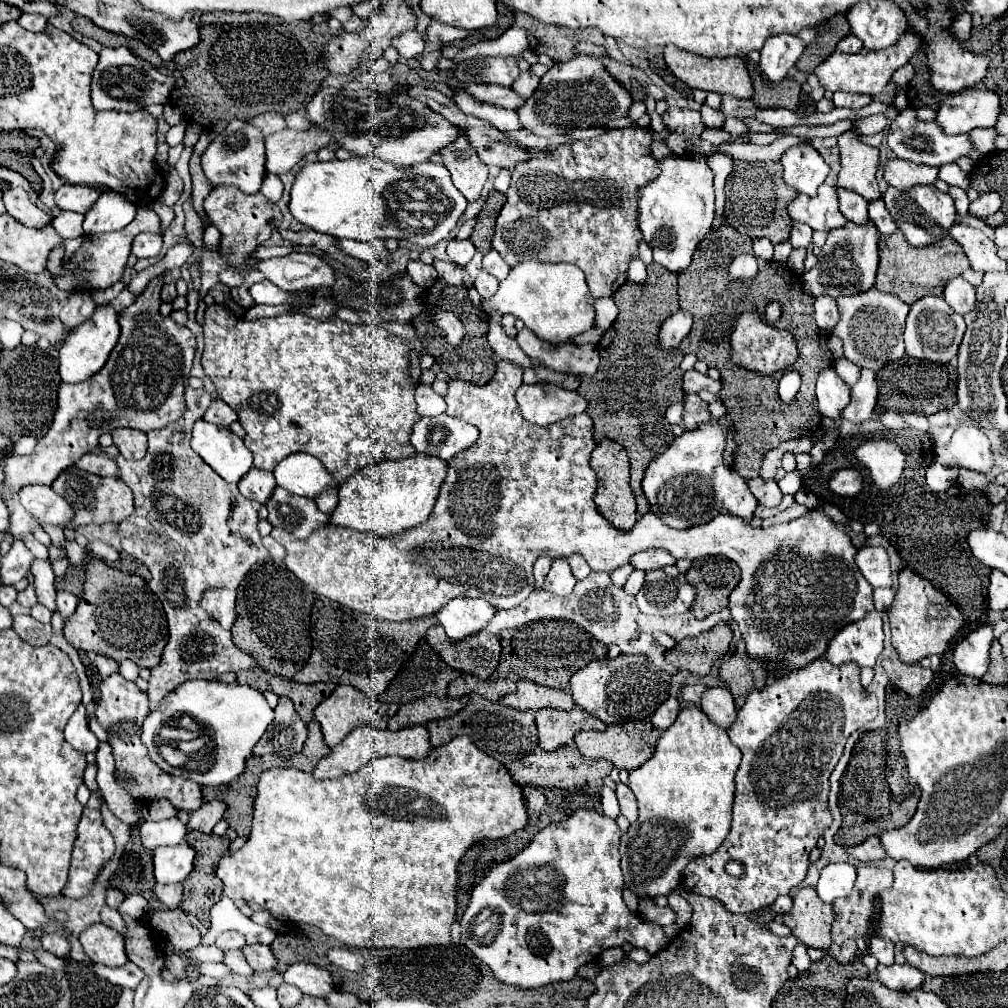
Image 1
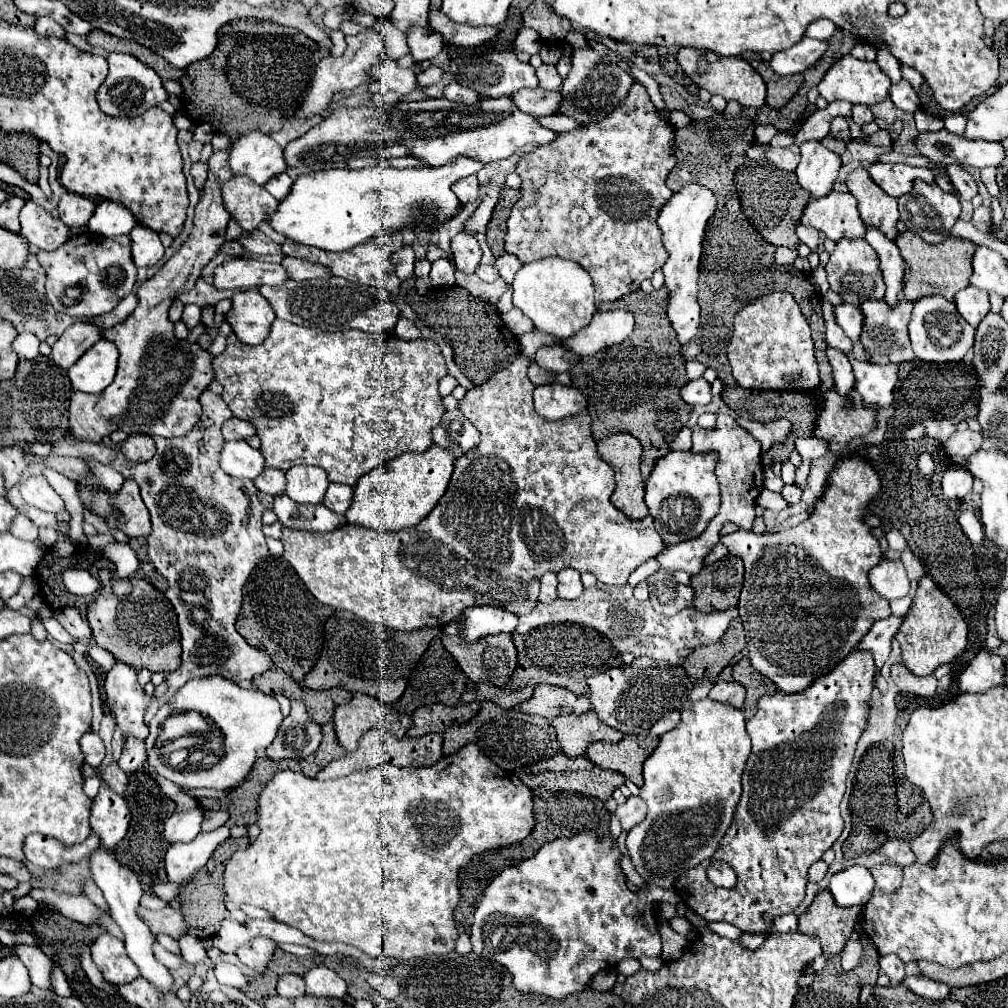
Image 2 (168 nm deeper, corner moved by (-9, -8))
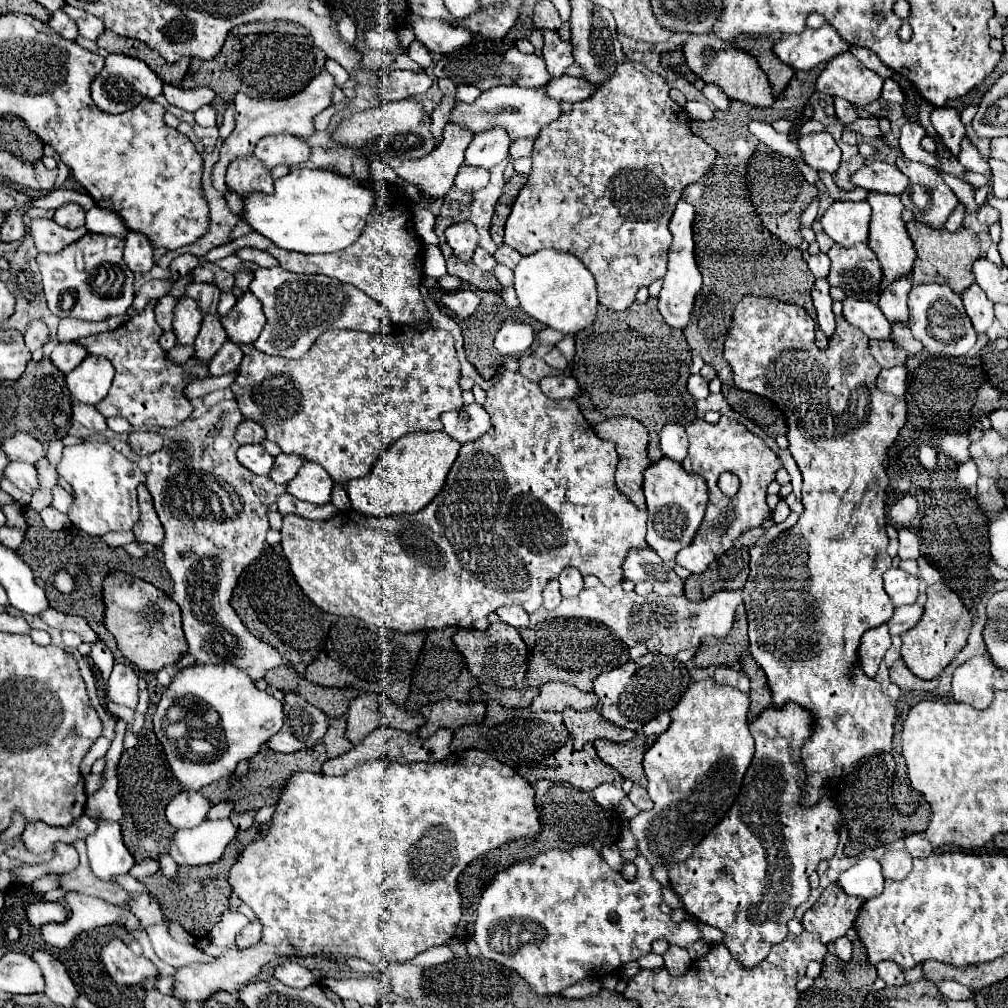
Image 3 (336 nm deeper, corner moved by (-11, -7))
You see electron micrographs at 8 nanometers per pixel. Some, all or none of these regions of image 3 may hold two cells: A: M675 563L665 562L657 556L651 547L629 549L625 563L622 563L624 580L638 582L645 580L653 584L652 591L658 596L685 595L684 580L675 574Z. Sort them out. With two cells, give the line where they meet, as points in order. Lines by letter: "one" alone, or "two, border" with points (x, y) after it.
A: one

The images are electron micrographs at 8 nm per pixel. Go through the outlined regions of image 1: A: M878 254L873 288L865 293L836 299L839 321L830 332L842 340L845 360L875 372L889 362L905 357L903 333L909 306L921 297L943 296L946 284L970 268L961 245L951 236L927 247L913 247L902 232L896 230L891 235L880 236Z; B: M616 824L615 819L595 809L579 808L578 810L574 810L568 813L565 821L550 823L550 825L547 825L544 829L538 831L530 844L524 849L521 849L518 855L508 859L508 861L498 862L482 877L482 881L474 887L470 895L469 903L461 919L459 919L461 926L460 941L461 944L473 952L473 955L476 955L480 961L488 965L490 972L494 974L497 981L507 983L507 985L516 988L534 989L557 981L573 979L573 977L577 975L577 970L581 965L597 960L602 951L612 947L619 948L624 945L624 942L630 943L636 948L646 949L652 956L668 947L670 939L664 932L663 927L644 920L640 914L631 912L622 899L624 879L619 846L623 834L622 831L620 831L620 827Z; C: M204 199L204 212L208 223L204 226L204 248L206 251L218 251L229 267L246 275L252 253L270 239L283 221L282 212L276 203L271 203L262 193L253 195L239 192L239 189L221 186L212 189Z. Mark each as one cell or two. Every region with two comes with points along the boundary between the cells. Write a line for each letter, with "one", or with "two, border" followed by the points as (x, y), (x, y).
A: two, border (872, 288), (890, 292), (908, 306)
B: one
C: two, border (208, 223), (220, 235), (218, 250)

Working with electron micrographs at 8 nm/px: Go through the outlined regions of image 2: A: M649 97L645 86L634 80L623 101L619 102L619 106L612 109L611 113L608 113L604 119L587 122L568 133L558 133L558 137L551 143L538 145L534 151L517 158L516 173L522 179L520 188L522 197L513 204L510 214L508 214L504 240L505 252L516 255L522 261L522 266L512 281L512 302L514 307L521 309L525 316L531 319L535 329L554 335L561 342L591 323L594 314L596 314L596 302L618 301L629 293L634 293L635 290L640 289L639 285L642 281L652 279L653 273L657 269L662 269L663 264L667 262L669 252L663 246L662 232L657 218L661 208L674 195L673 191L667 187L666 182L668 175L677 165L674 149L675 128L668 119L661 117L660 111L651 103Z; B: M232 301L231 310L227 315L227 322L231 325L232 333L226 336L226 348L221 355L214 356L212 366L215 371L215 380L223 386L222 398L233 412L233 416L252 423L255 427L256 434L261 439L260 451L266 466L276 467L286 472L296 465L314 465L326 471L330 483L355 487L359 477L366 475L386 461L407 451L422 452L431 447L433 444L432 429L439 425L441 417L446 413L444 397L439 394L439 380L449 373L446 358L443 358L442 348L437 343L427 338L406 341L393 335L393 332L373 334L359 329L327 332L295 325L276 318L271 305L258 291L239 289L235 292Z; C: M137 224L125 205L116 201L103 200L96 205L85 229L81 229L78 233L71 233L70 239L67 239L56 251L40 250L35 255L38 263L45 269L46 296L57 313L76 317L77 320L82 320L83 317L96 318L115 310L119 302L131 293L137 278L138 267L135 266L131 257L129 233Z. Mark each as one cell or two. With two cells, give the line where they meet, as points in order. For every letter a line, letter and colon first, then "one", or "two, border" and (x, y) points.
A: two, border (522, 264), (556, 255), (574, 260), (589, 275), (596, 301)
B: two, border (275, 317), (266, 337), (256, 345), (243, 343), (232, 333)
C: two, border (85, 229), (103, 236), (117, 236), (121, 234), (128, 236)

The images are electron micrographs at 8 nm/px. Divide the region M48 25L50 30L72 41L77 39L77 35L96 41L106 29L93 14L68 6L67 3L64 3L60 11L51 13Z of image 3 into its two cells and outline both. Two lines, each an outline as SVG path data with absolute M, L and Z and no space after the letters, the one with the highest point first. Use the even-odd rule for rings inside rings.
M64 3L64 7L61 7L60 11L75 21L78 35L84 36L88 40L96 41L106 29L101 23L101 20L98 20L93 14L89 14L89 12L85 12L73 6L68 6L67 3Z
M62 11L51 13L48 25L50 30L57 32L63 38L72 41L77 39L78 31L75 21Z

